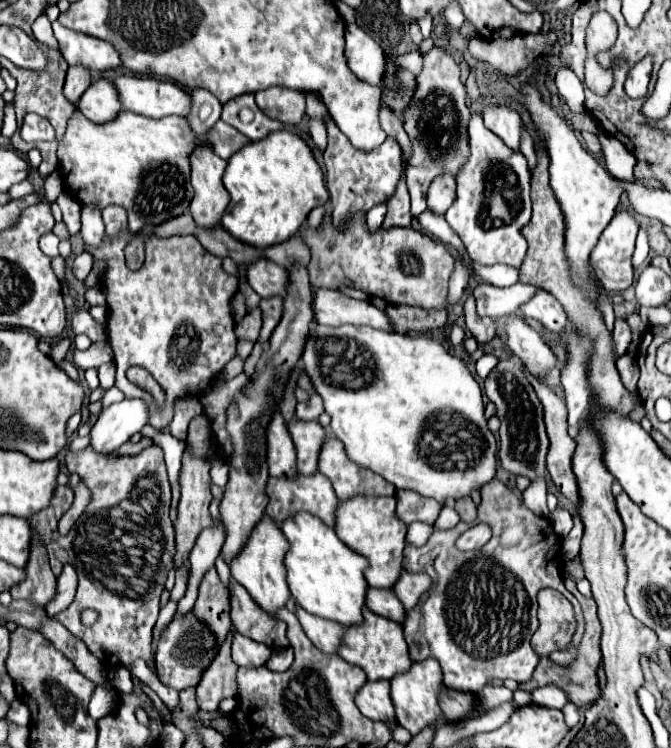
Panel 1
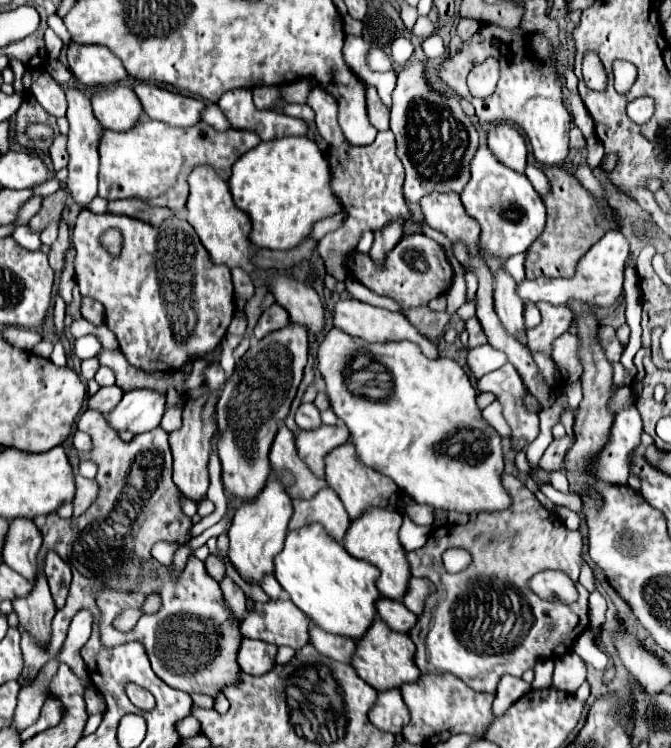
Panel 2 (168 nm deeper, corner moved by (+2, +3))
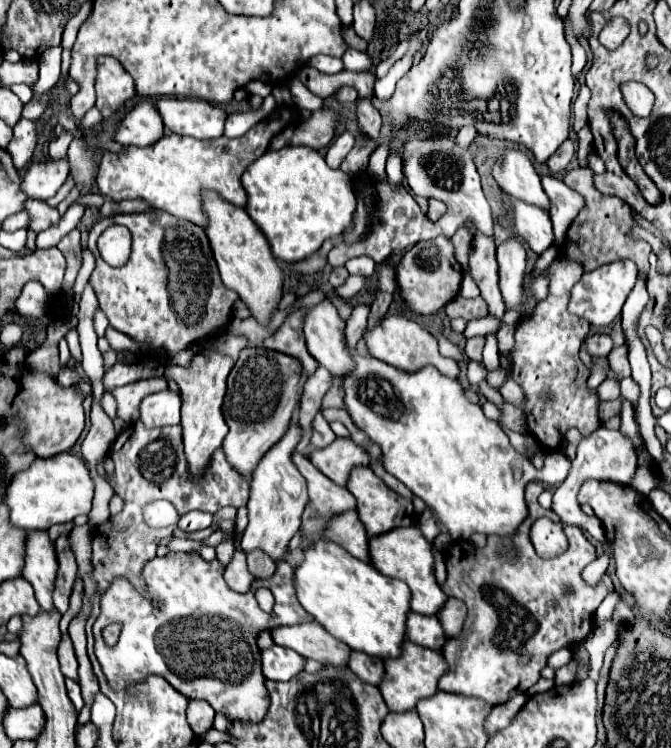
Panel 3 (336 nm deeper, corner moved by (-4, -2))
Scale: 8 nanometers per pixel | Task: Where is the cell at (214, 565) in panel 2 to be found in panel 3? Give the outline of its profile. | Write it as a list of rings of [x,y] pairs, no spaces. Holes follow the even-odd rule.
[[[234,539],[222,541],[222,543],[216,547],[216,557],[218,557],[218,561],[220,561],[222,565],[228,565],[228,561],[230,561],[232,555],[234,555],[234,551],[236,551],[236,541],[234,541]]]

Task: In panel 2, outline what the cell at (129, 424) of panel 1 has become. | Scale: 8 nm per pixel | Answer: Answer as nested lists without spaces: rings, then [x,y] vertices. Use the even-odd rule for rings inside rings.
[[[130,390],[124,394],[120,404],[106,414],[106,422],[112,430],[130,430],[142,434],[154,430],[166,410],[166,396],[156,390]]]

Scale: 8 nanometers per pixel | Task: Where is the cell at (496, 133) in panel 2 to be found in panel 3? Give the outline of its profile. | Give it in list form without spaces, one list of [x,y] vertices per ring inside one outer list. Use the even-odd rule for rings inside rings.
[[[508,149],[492,173],[498,185],[512,197],[550,211],[550,199],[542,189],[540,175],[534,171],[530,159],[522,151]]]

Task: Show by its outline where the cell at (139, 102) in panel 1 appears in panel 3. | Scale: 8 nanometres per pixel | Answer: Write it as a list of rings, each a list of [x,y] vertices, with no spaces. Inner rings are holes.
[[[162,97],[156,103],[164,125],[176,135],[190,135],[196,139],[214,139],[224,135],[228,113],[202,99],[174,99]]]

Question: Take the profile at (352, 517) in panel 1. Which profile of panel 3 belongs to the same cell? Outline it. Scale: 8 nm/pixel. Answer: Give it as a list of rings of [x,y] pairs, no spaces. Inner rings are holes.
[[[398,527],[384,535],[378,535],[370,539],[370,559],[372,565],[384,573],[386,577],[394,577],[404,581],[412,589],[412,611],[420,615],[436,615],[444,603],[448,601],[448,595],[442,591],[442,587],[436,581],[434,575],[434,553],[432,543],[426,541],[426,537],[420,533],[418,527]]]

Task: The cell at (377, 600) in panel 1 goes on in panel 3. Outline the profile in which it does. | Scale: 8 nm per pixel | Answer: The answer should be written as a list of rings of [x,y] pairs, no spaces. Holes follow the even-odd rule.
[[[408,613],[408,621],[406,621],[406,637],[422,647],[440,651],[442,645],[446,643],[446,633],[438,621],[438,617],[428,617],[428,615],[416,615],[416,613]]]

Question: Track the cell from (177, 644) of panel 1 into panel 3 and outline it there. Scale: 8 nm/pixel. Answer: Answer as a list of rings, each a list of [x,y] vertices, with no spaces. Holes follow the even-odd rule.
[[[198,553],[154,557],[144,567],[144,581],[148,595],[160,601],[158,609],[152,607],[146,595],[136,593],[128,579],[112,583],[102,595],[102,611],[94,623],[96,657],[112,689],[124,691],[148,675],[160,675],[178,693],[188,699],[208,701],[216,713],[226,715],[232,723],[260,723],[266,717],[270,697],[264,685],[256,637],[260,631],[314,621],[314,617],[300,605],[294,587],[294,567],[284,559],[280,559],[270,579],[256,579],[244,595],[226,585],[224,569],[218,559],[204,561]],[[264,583],[276,597],[272,613],[264,613],[254,597]],[[110,623],[120,625],[120,641],[114,647],[108,647],[102,639],[102,631]]]

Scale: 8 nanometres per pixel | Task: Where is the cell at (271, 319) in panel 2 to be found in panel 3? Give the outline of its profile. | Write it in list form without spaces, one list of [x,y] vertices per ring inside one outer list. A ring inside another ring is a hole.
[[[300,307],[298,311],[290,313],[286,317],[284,325],[264,341],[264,347],[298,359],[302,365],[302,377],[306,379],[318,369],[318,361],[306,349],[304,331],[302,331],[304,317],[306,317],[306,307]]]

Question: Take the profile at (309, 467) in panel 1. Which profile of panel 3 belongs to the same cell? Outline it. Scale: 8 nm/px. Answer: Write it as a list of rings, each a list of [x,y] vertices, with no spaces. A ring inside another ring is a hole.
[[[336,439],[328,449],[316,449],[310,453],[310,461],[336,485],[346,485],[354,467],[368,467],[370,455],[366,449],[354,445],[350,439]]]

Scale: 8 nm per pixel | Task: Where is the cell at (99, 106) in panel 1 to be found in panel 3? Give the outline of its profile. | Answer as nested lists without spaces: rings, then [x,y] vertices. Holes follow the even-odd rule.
[[[140,101],[118,125],[114,141],[122,143],[124,147],[148,147],[154,145],[164,135],[164,123],[150,101]]]

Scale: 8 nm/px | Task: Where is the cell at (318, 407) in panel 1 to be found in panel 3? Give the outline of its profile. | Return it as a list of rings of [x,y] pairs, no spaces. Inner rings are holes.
[[[322,413],[316,415],[312,427],[314,427],[314,435],[312,435],[312,447],[314,447],[314,449],[328,447],[328,445],[336,439],[334,431],[330,429],[330,425],[328,425],[328,421],[322,417]]]

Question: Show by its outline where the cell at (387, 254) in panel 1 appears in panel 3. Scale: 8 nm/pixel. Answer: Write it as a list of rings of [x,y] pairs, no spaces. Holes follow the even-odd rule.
[[[436,237],[430,241],[420,241],[408,249],[398,265],[398,285],[406,307],[416,315],[434,315],[448,301],[452,301],[460,291],[462,267],[454,257],[454,245],[450,237]]]

